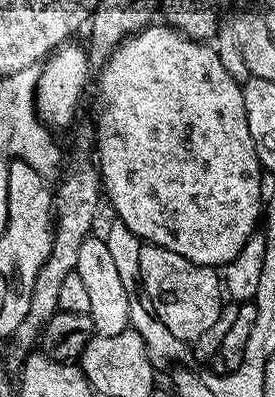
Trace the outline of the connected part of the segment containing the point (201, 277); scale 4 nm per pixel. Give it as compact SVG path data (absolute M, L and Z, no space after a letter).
M154 243L142 245L138 253L138 273L141 279L141 294L154 312L161 330L172 333L174 339L195 341L202 333L207 332L216 322L224 302L224 288L219 272L212 267L202 267L198 263L180 257L168 249Z

